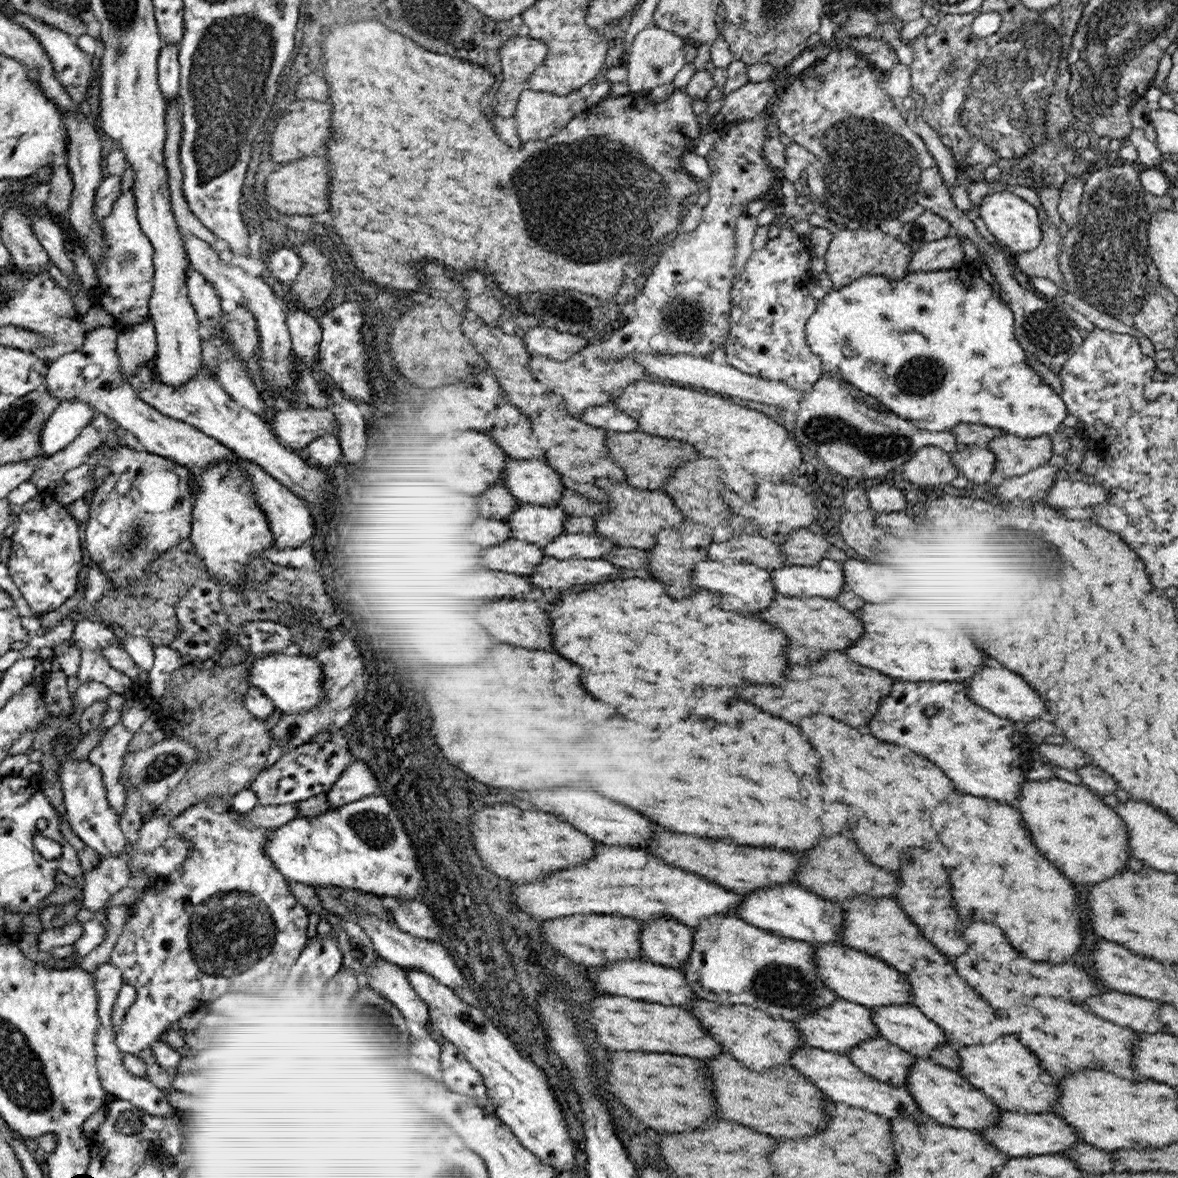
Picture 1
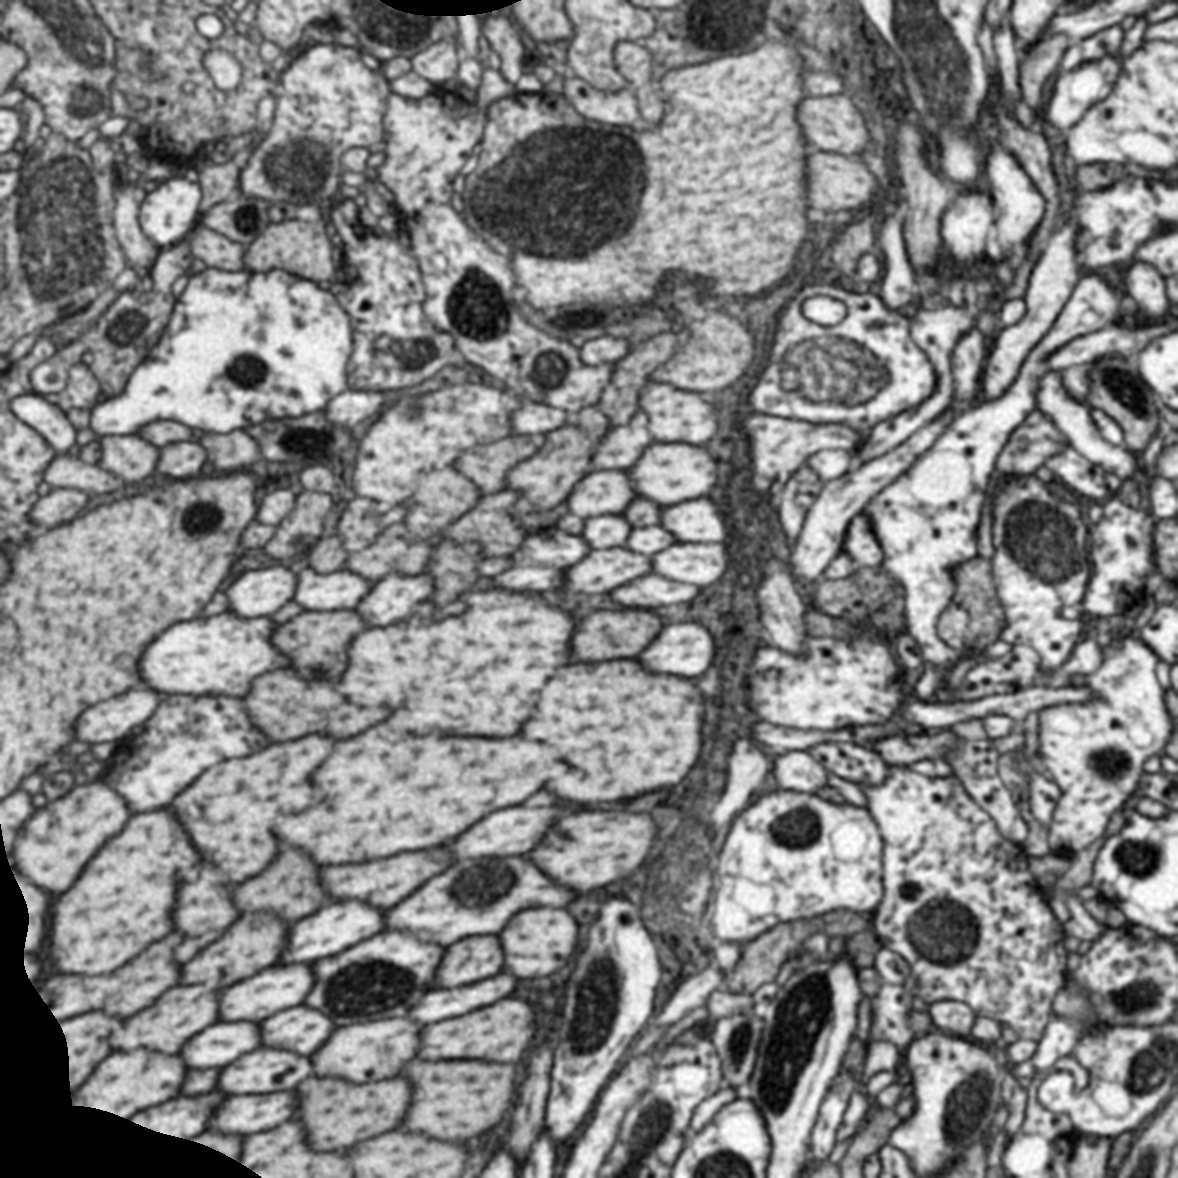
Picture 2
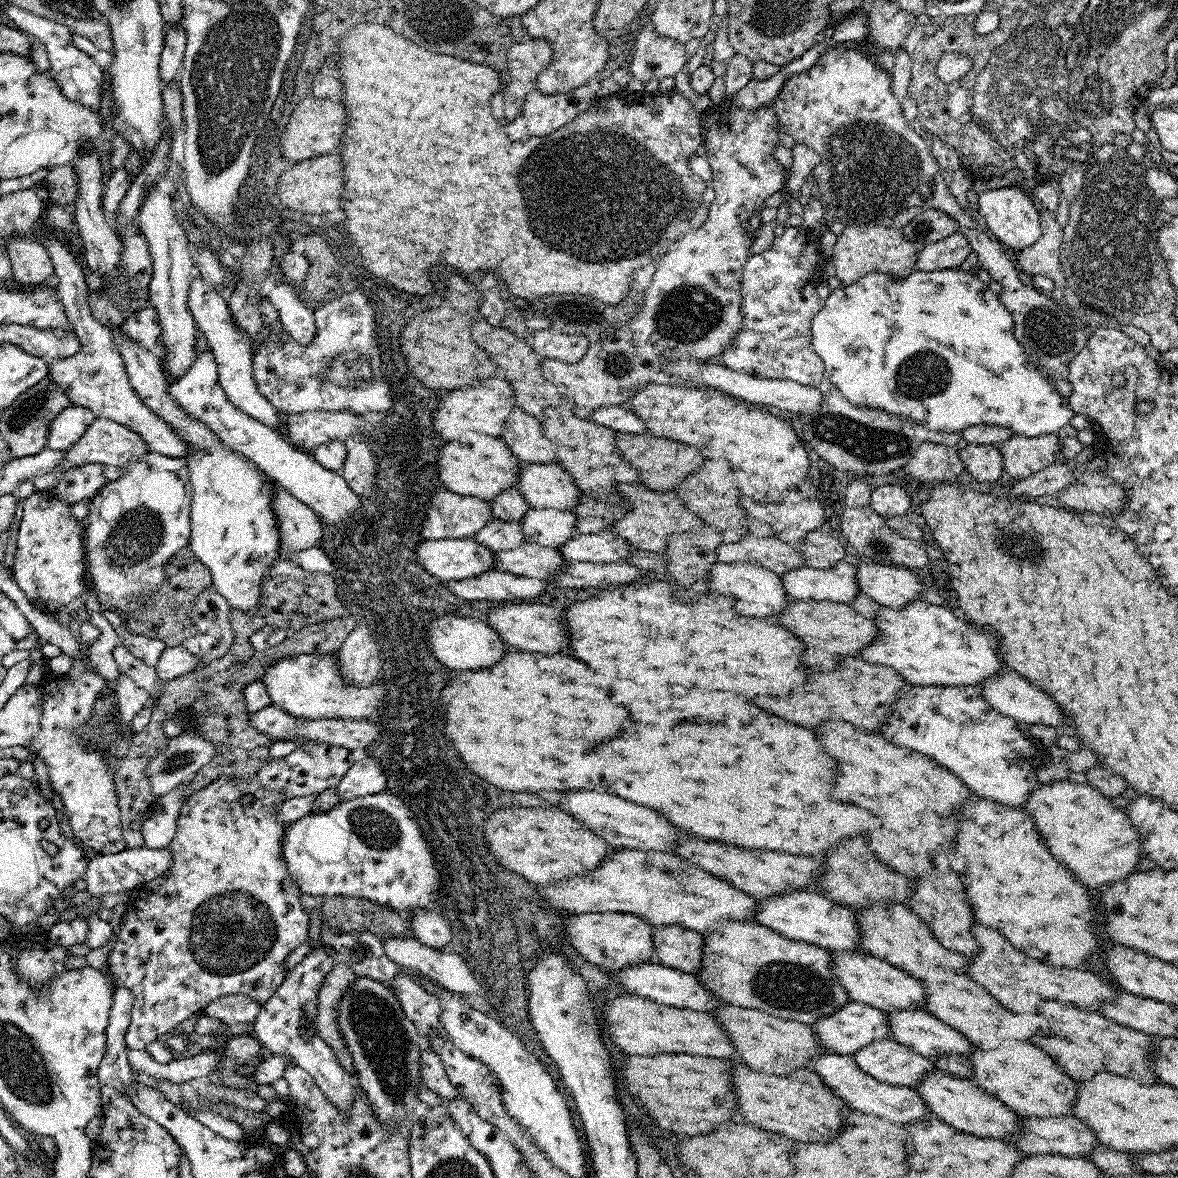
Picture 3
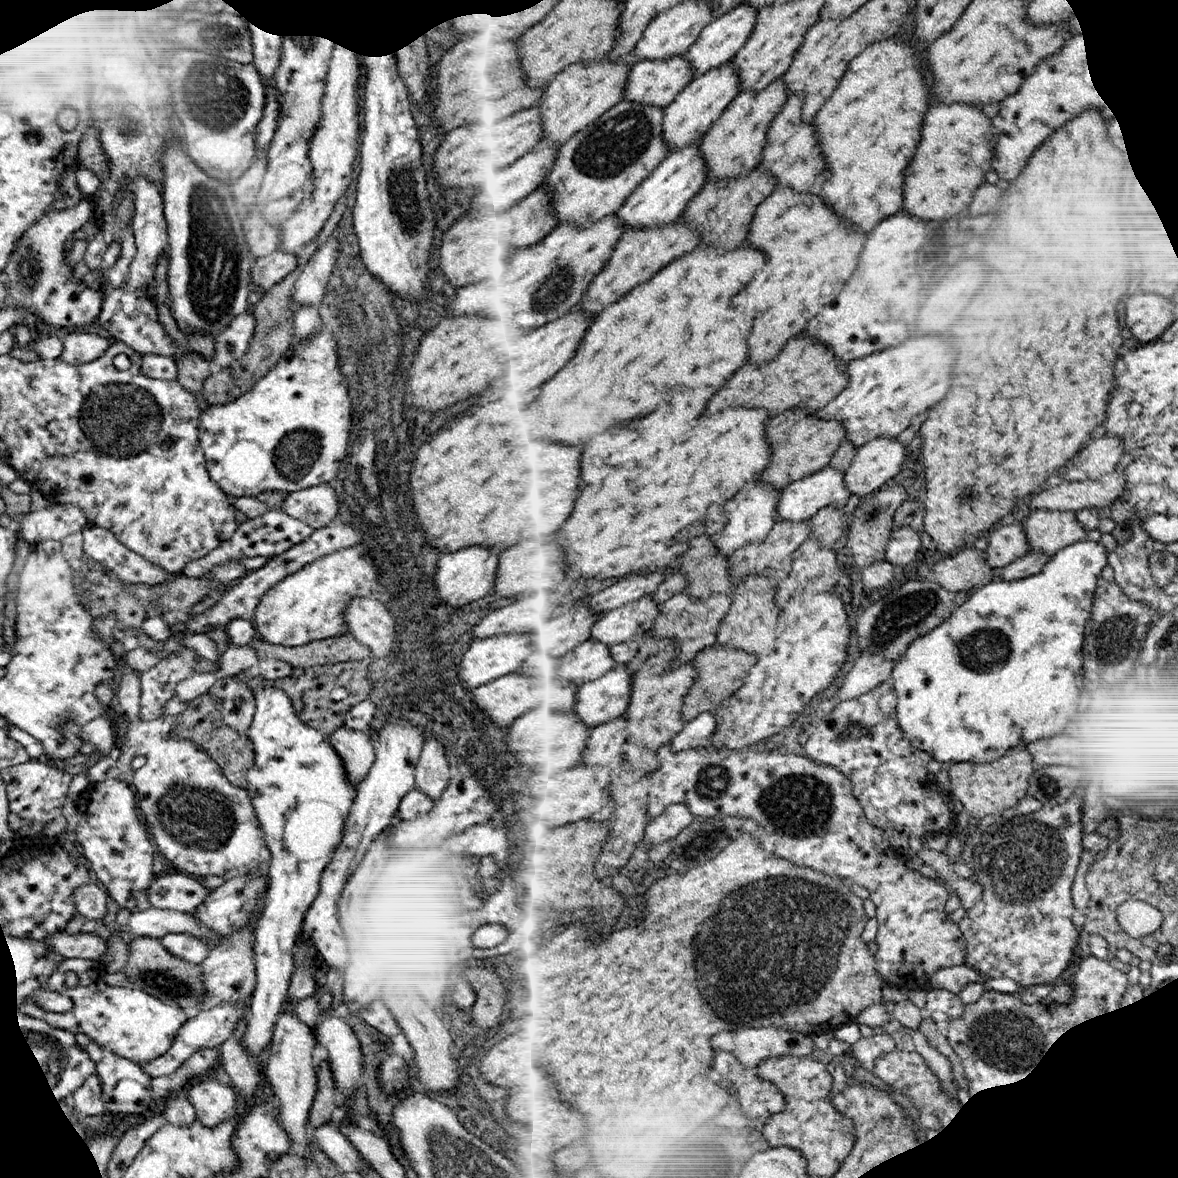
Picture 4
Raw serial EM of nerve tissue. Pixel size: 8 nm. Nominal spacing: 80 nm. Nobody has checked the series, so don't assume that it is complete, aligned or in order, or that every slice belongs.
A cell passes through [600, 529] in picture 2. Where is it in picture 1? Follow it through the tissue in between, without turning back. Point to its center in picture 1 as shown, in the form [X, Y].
[536, 525]

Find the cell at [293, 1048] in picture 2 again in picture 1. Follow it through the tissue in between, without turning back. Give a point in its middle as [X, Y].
[838, 1028]

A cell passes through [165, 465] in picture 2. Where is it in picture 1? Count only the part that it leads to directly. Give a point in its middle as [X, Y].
[976, 463]

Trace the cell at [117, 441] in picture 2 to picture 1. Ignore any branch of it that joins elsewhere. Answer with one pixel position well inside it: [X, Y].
[1015, 456]

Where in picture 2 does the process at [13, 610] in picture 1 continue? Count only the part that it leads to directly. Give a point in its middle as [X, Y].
[1177, 635]

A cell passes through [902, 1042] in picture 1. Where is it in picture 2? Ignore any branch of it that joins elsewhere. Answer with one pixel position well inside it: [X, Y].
[214, 1047]

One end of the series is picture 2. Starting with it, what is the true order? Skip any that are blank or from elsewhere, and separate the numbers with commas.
2, 4, 3, 1

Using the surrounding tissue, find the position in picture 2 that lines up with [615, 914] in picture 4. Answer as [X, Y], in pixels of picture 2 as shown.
[697, 288]

